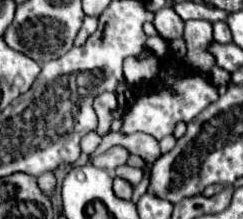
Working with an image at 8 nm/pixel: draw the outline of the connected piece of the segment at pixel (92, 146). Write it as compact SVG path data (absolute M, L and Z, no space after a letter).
M91 131L91 135L85 135L85 137L81 139L81 151L87 153L87 155L91 155L91 153L97 149L99 143L101 143L101 137L99 137L95 131Z

